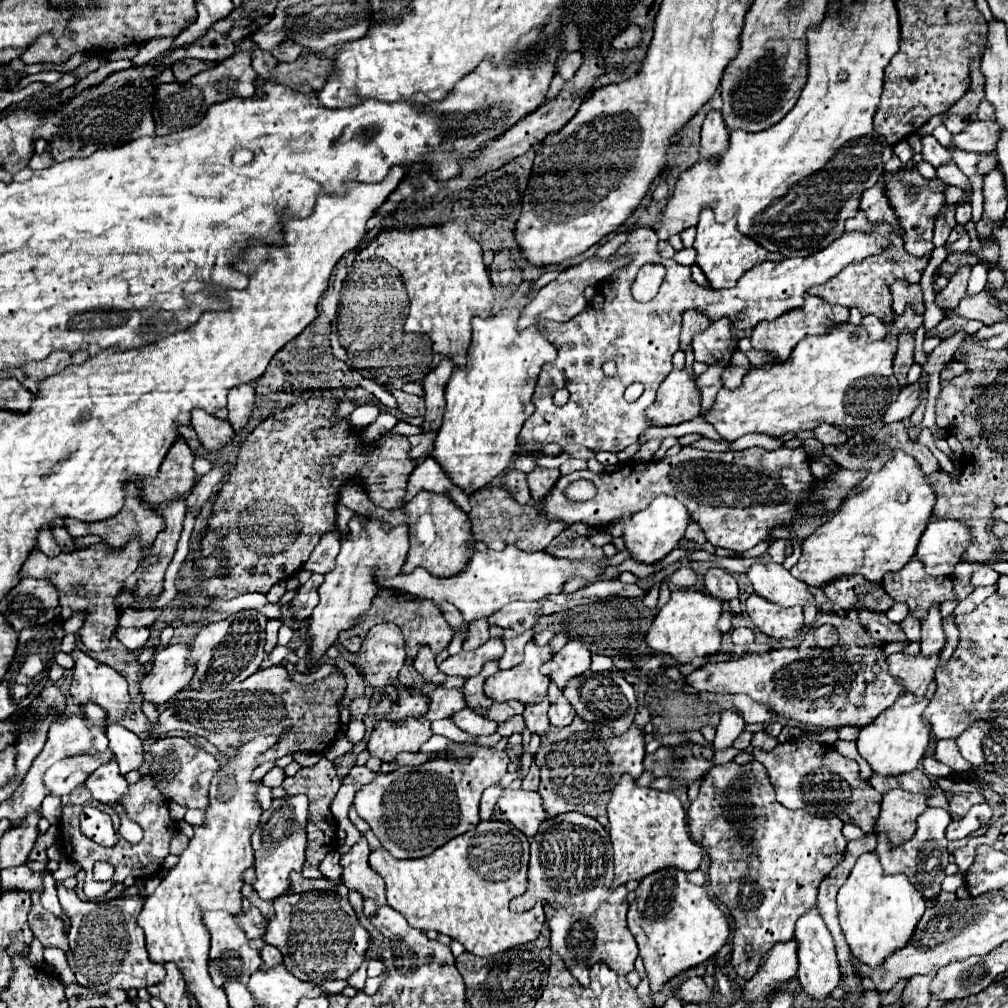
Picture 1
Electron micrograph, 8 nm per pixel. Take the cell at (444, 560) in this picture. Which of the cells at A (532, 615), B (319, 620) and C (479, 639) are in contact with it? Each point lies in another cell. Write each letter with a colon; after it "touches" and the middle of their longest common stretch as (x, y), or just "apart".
A: apart
B: touches (408, 548)
C: apart

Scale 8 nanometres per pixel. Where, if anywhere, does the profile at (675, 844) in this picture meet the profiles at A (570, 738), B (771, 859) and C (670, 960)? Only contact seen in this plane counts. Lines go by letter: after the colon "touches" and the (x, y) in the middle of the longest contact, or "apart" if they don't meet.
A: touches (611, 793)
B: touches (691, 833)
C: touches (662, 868)

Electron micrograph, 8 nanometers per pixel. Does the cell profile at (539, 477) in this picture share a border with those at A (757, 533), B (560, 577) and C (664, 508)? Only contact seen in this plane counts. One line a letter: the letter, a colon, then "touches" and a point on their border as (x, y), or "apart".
A: touches (547, 489)
B: apart
C: apart

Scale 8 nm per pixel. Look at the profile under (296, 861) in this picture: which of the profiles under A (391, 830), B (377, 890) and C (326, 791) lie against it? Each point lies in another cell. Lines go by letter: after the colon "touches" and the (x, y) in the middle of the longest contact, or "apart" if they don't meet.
A: apart
B: apart
C: touches (306, 836)

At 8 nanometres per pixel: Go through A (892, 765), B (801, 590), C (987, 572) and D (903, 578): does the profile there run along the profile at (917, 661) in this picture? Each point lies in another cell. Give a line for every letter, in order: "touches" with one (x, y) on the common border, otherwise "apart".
A: touches (914, 694)
B: apart
C: apart
D: apart

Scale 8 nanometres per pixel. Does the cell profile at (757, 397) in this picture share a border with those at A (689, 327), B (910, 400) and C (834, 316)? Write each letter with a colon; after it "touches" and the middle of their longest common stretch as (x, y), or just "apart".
A: apart
B: touches (888, 406)
C: touches (801, 341)

